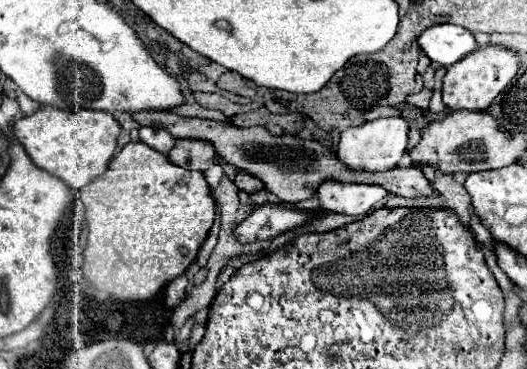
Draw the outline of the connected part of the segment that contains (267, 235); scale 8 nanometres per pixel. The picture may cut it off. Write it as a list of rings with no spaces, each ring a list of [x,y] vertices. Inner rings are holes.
[[[262,205],[254,209],[238,227],[236,237],[238,241],[258,241],[258,239],[272,239],[288,229],[294,229],[298,225],[304,225],[312,219],[312,215],[298,211],[290,205]]]

